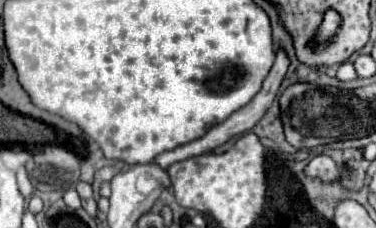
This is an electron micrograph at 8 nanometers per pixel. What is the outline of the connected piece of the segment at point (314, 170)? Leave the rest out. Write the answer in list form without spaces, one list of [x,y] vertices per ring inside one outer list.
[[[317,156],[313,158],[307,168],[305,168],[305,174],[311,176],[311,178],[321,178],[321,180],[333,180],[335,176],[339,176],[339,170],[335,166],[335,162],[329,158],[329,156]]]

